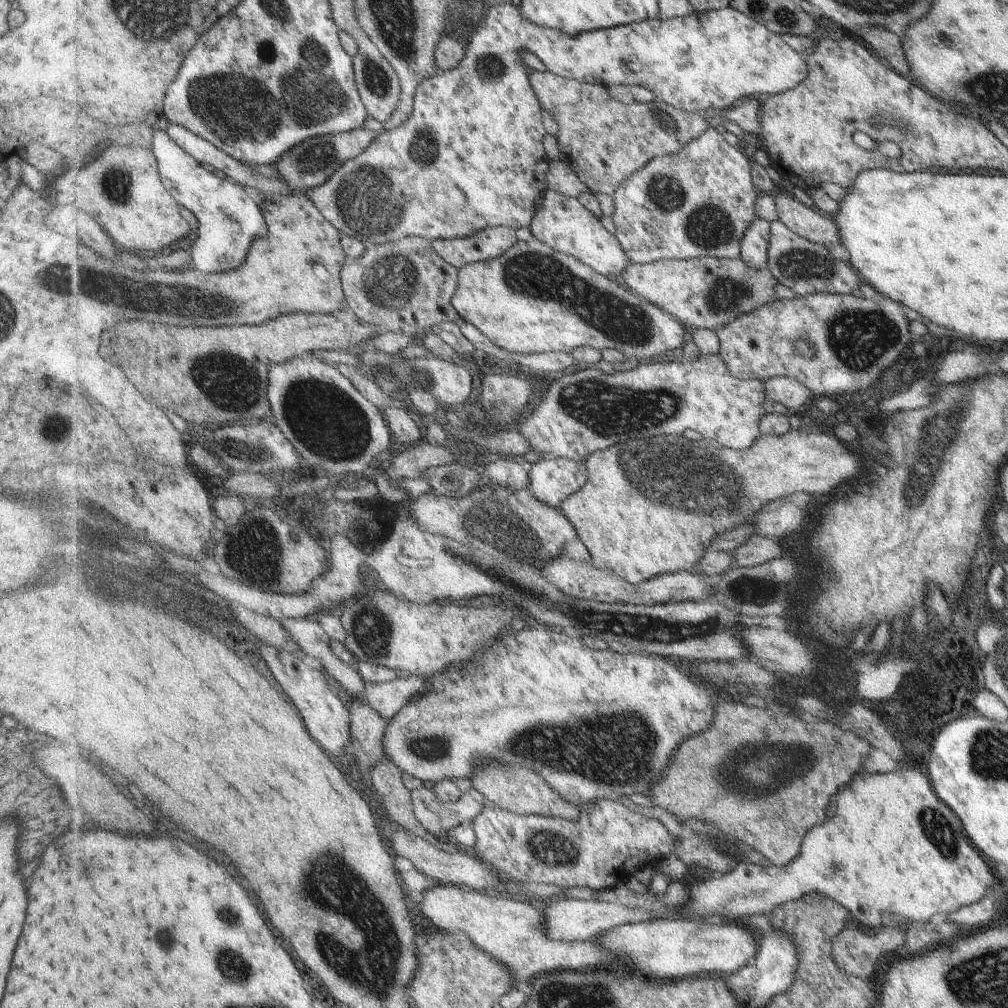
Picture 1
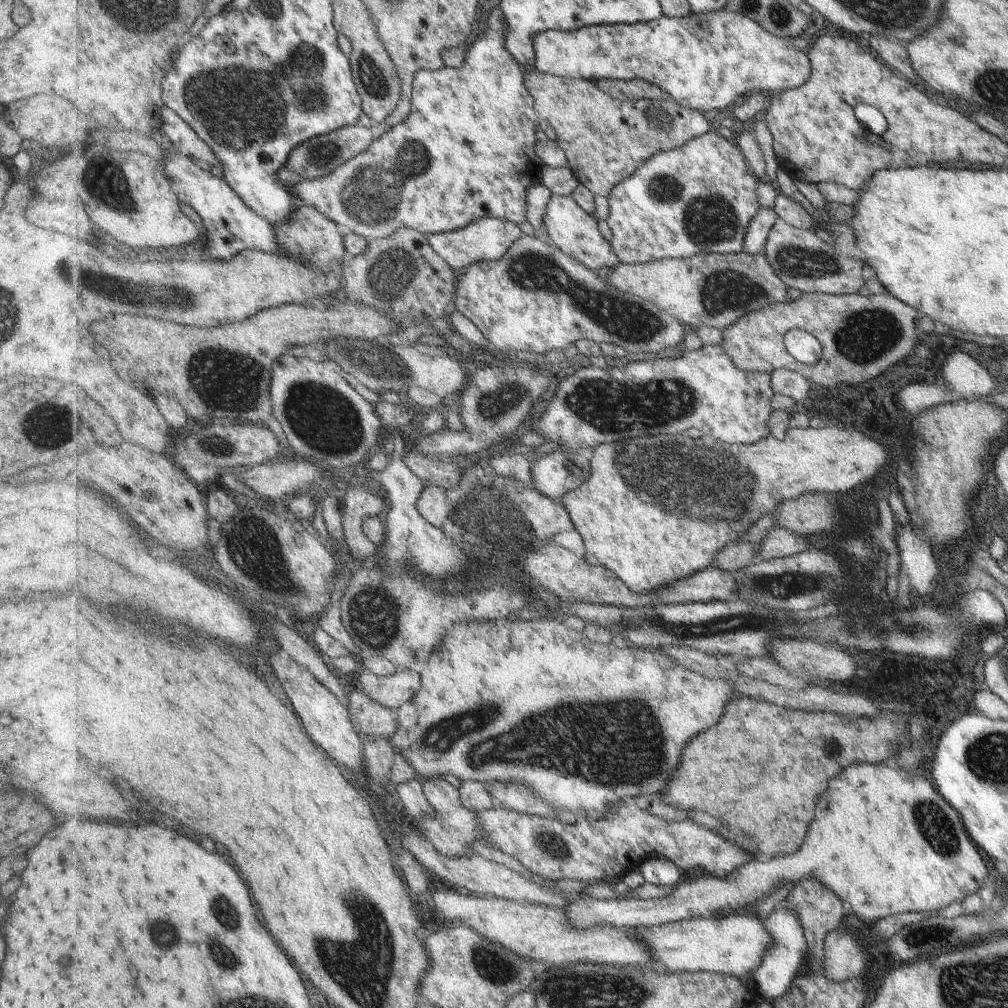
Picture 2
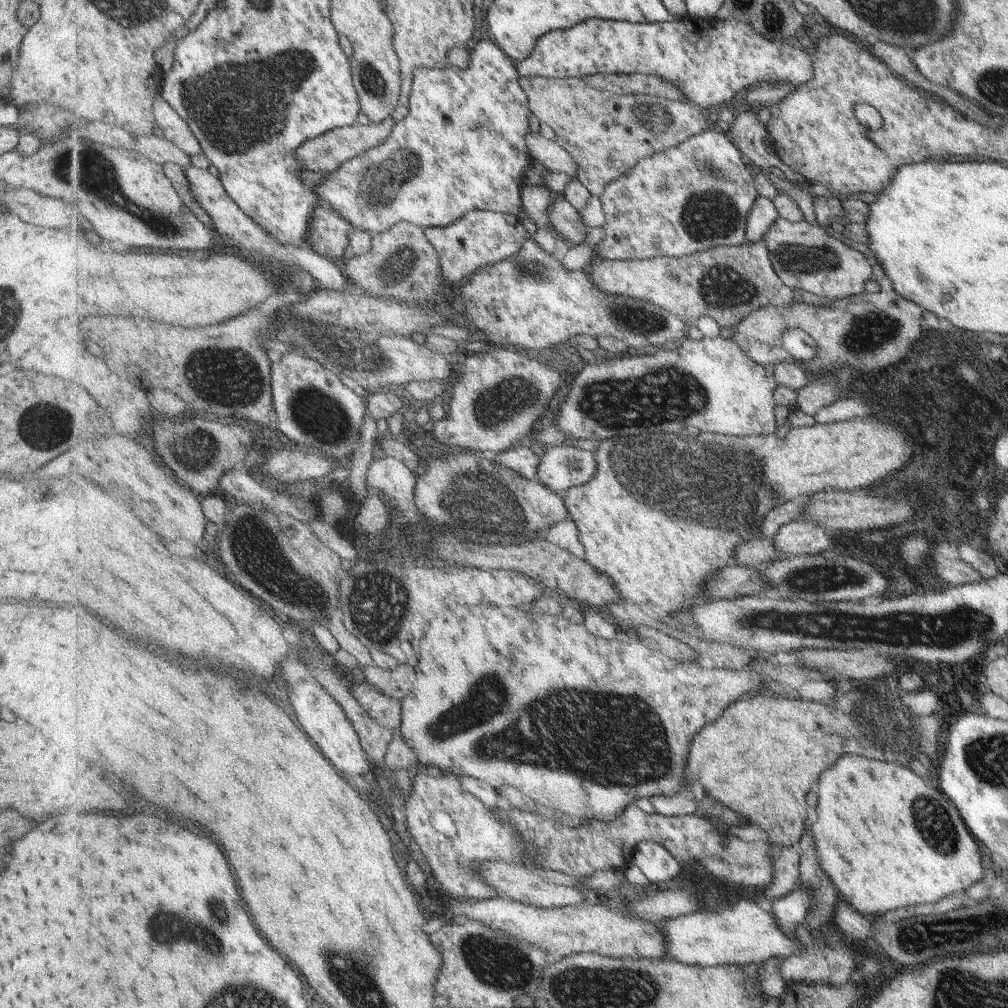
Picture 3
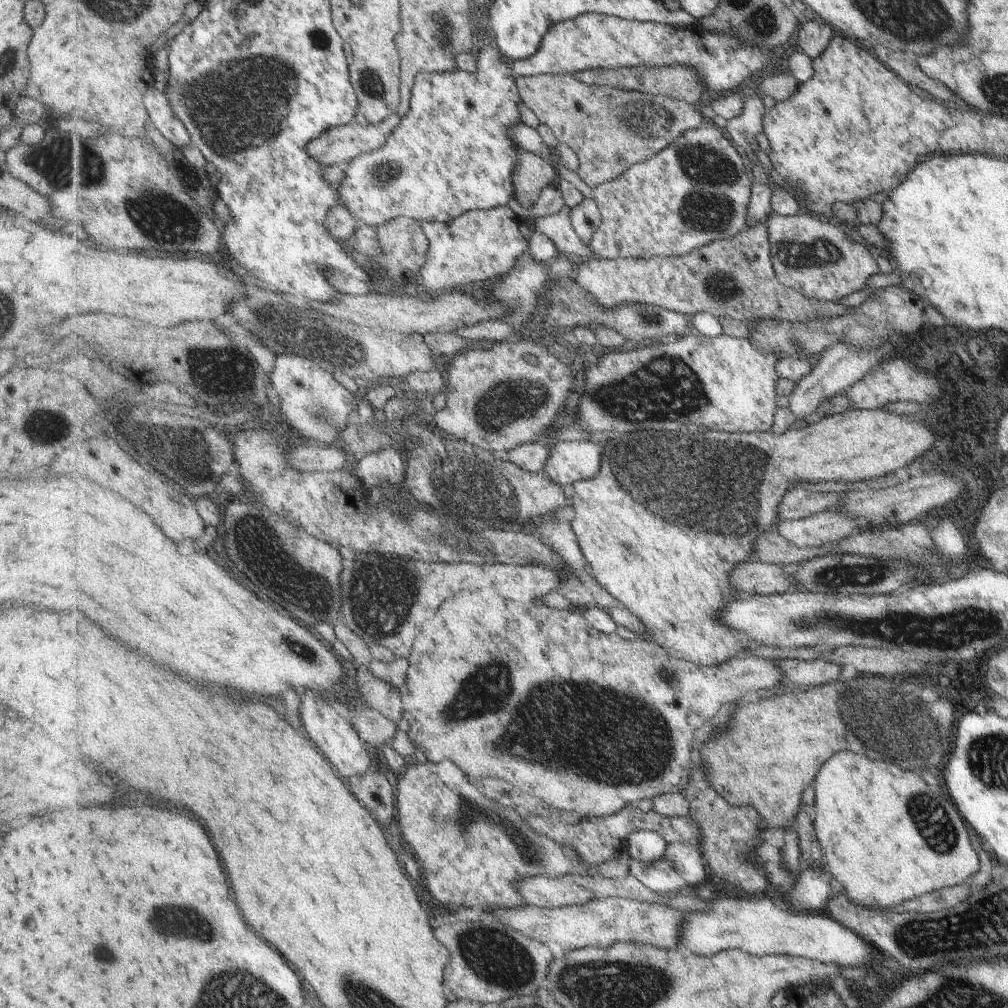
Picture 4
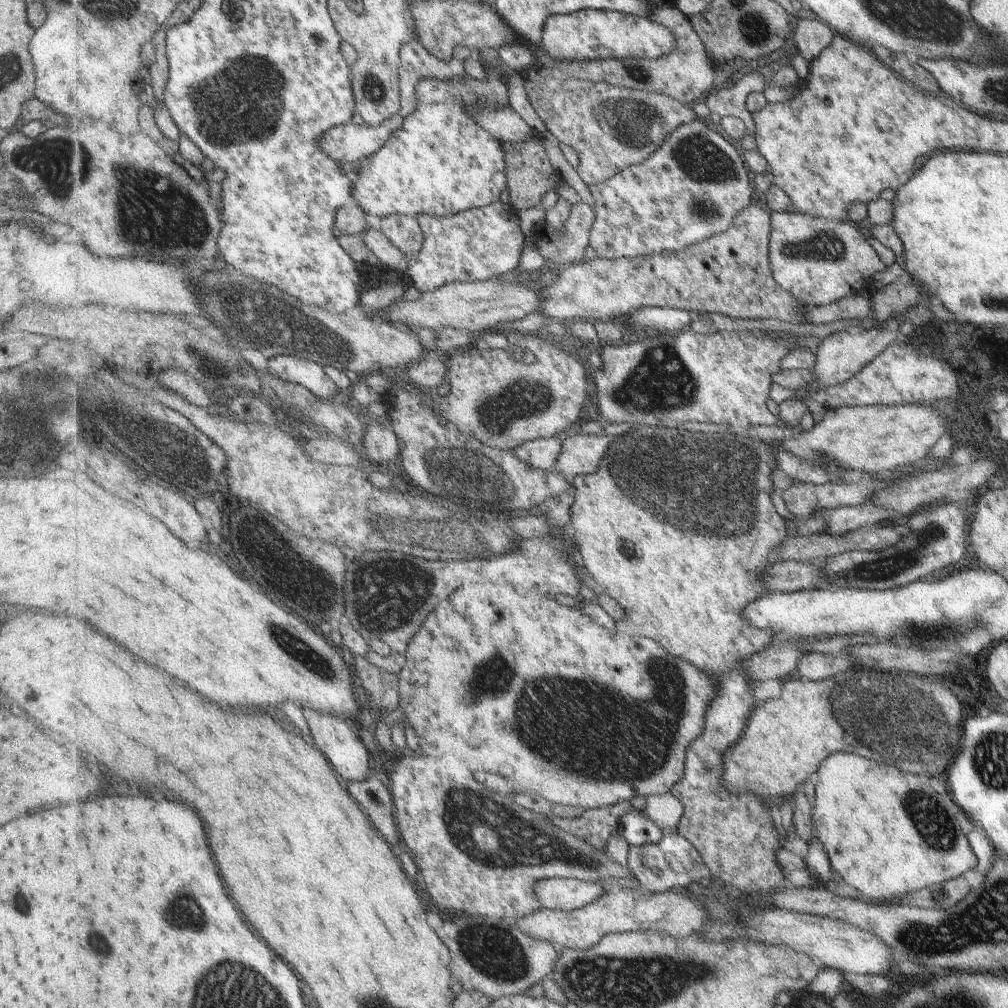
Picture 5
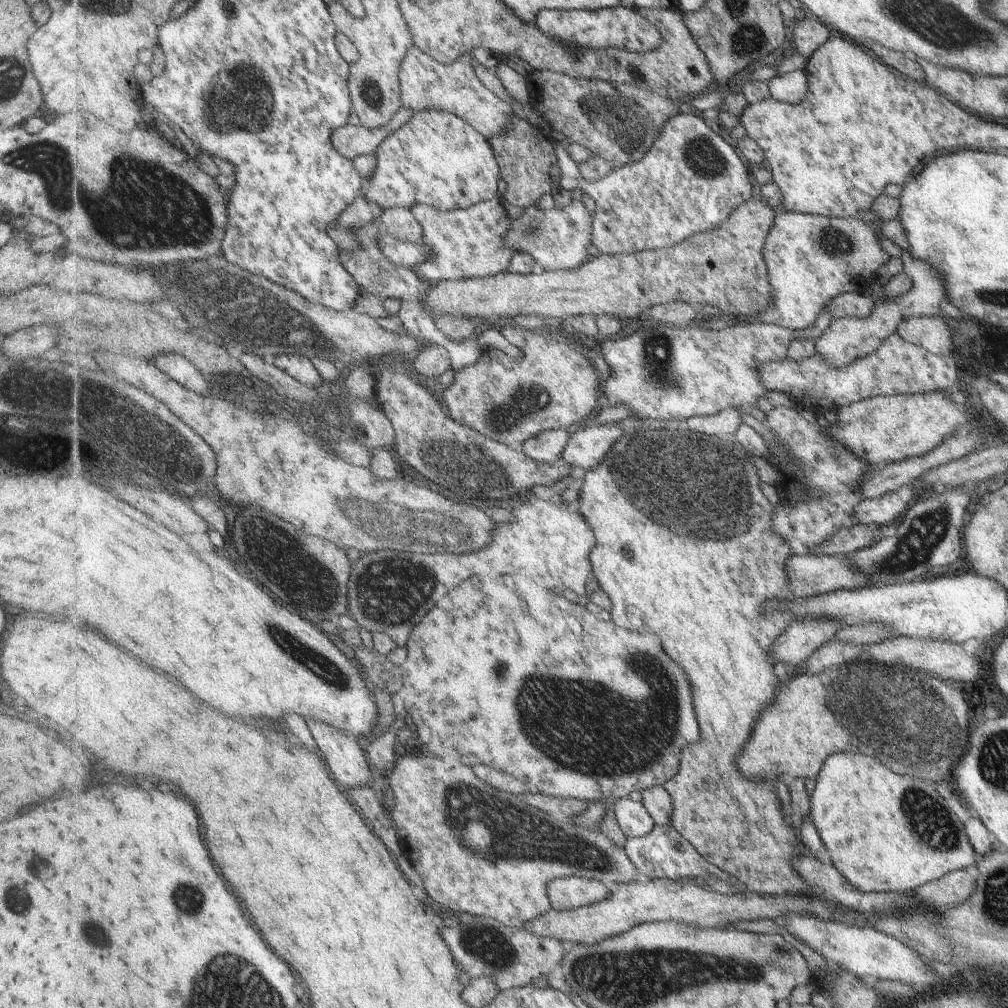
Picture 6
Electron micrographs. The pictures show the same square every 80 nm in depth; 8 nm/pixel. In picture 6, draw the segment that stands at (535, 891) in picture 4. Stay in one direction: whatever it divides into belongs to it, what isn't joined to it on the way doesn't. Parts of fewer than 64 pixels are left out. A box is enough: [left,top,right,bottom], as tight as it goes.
[547,875,611,910]

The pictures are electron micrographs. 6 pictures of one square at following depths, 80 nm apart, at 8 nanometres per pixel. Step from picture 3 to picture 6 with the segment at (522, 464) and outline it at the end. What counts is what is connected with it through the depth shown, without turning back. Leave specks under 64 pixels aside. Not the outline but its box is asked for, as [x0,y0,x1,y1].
[521,430,571,464]

